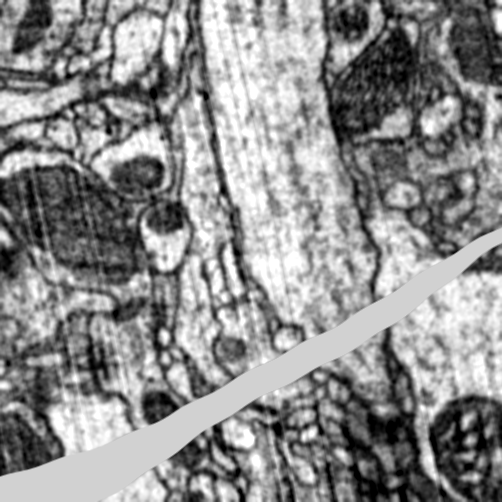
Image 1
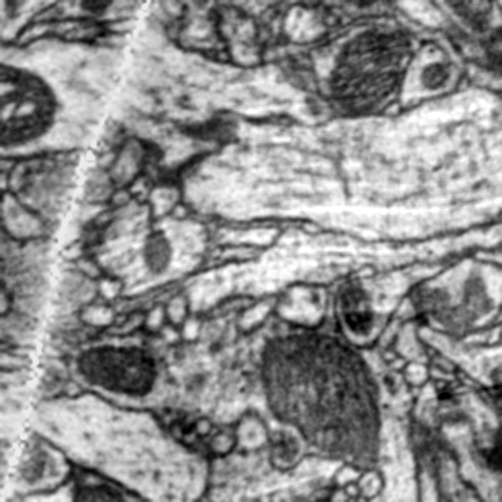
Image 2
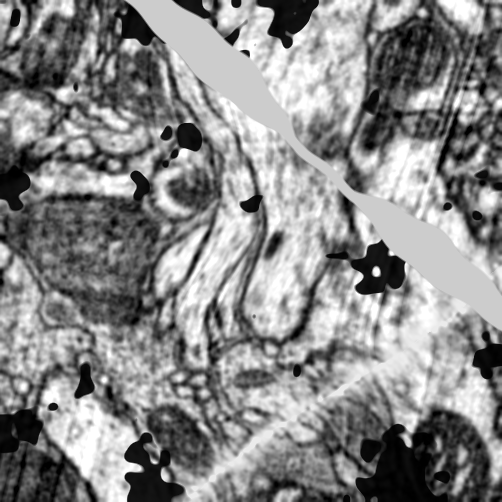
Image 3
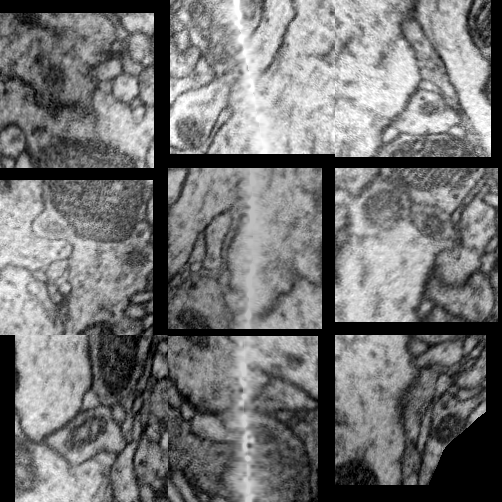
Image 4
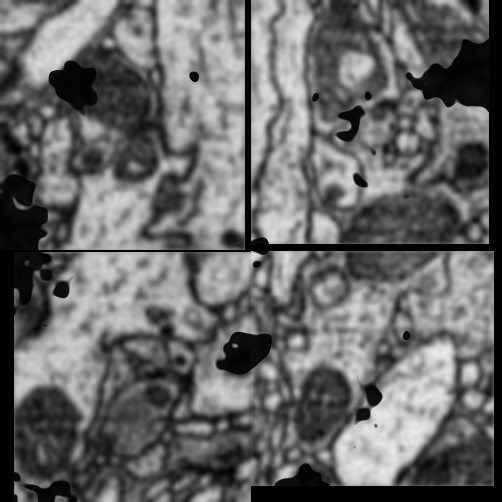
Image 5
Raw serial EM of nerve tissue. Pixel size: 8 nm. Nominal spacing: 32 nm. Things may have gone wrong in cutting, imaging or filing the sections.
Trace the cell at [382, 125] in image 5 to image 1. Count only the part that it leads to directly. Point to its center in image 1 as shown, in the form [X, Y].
[92, 138]

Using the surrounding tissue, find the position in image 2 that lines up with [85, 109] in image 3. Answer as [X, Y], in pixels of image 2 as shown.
[455, 358]

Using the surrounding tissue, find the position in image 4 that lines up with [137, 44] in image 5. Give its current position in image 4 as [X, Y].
[424, 119]

